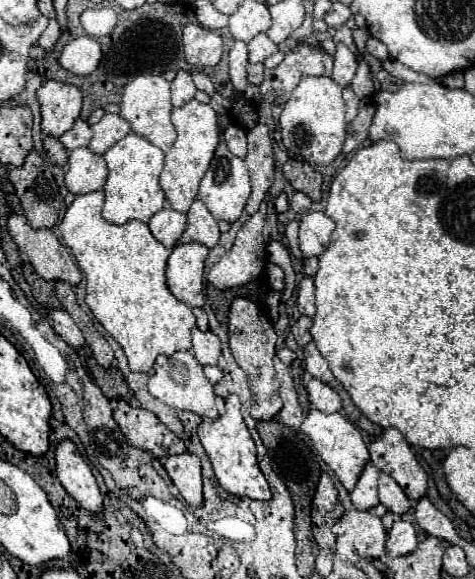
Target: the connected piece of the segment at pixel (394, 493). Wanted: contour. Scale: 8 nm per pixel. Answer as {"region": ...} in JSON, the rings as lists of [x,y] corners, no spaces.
{"region":[[[380,472],[378,480],[378,494],[380,504],[384,504],[388,510],[392,510],[396,516],[410,510],[410,498],[404,494],[404,490],[396,484],[396,480],[384,472]]]}

